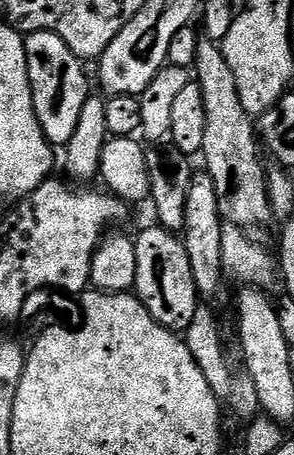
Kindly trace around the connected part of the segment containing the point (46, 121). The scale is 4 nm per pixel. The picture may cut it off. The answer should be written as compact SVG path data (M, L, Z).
M49 31L31 32L24 40L24 48L28 62L28 87L32 91L38 125L42 125L42 133L49 145L63 149L70 137L74 137L82 105L86 105L90 98L85 64L70 49L70 45L62 41L62 37Z

